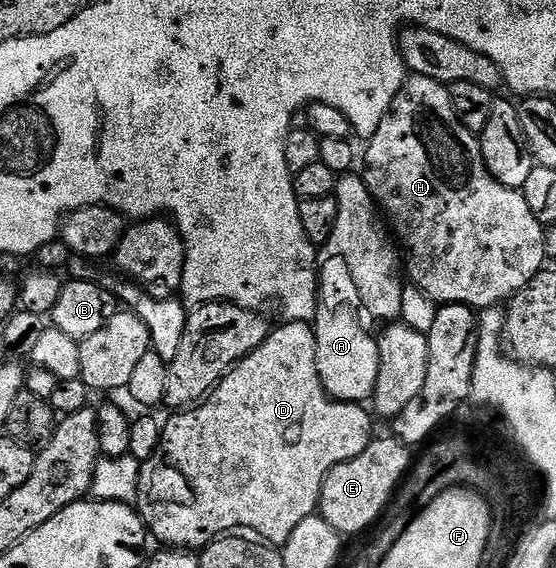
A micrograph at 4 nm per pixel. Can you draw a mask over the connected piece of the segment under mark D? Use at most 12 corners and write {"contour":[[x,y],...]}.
{"contour":[[284,321],[175,412],[137,513],[163,548],[281,548],[372,415]]}

